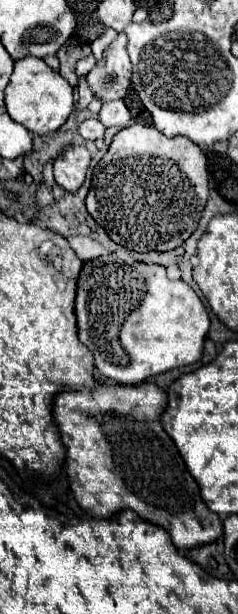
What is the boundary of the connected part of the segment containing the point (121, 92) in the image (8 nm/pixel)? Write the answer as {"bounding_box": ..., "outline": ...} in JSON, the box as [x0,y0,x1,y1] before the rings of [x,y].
{"bounding_box":[85,33,131,103],"outline":[[[119,33],[117,39],[105,49],[97,65],[85,75],[89,89],[103,103],[123,99],[131,85],[131,61],[127,55],[127,37]]]}

